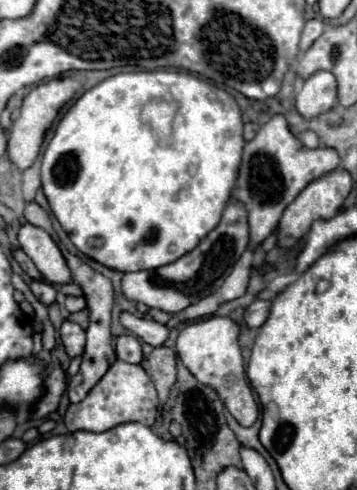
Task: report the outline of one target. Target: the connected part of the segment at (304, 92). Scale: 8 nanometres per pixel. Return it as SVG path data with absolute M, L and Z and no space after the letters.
M328 71L314 73L304 81L296 97L296 109L304 117L314 117L336 105L336 77Z

